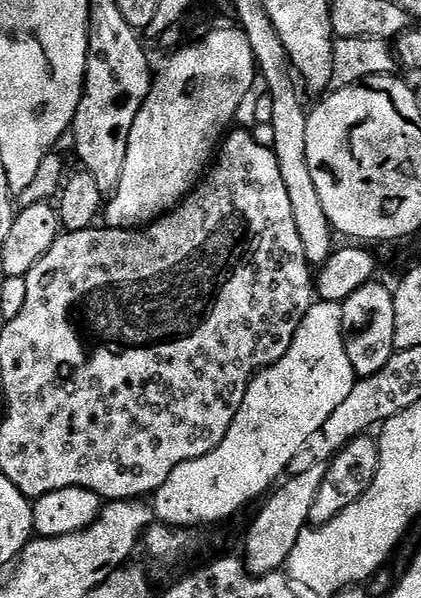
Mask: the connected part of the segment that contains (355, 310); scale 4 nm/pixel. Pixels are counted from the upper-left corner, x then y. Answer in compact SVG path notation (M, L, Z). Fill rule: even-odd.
M380 279L368 281L354 295L342 303L342 331L346 347L347 368L356 372L357 378L378 375L386 363L398 352L394 343L394 293Z

